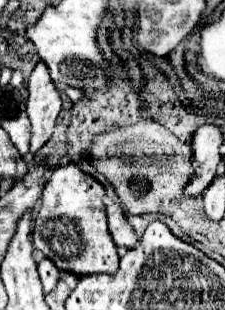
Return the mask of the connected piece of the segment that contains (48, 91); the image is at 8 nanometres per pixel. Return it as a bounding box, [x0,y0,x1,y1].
[26,63,62,155]

